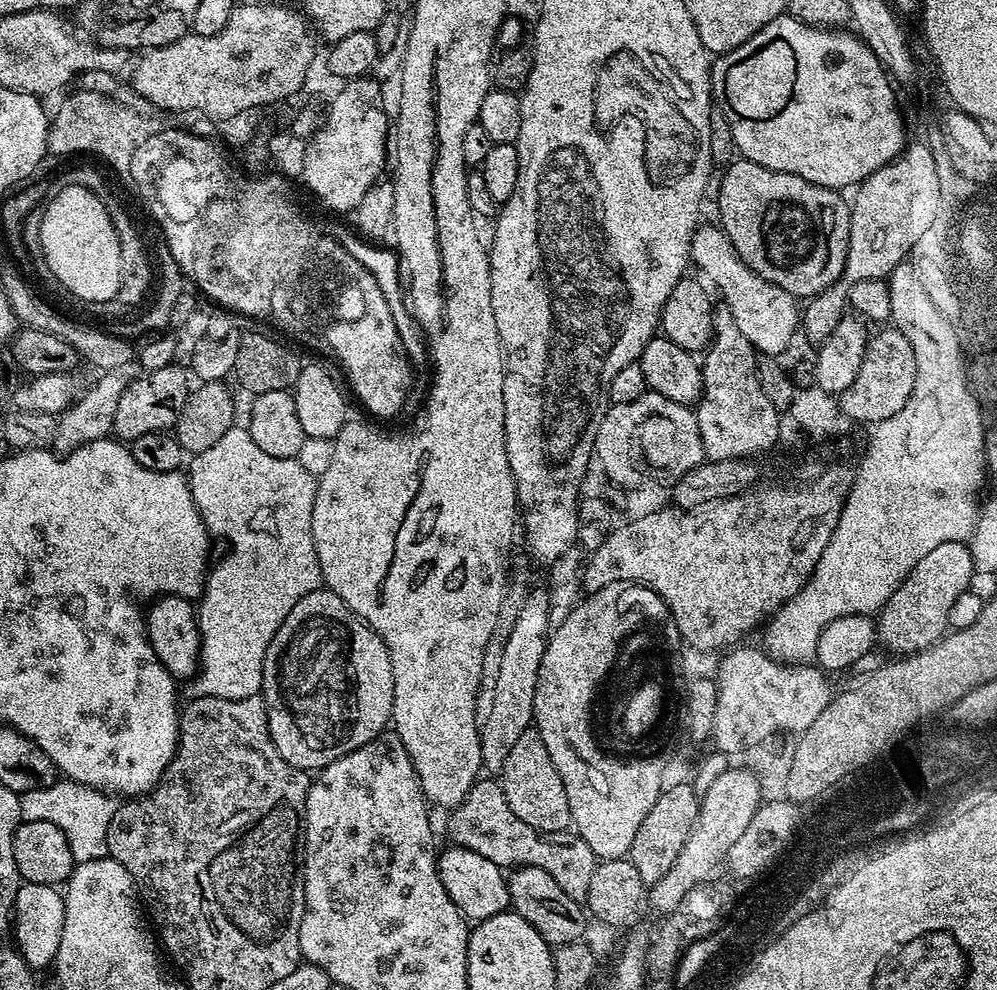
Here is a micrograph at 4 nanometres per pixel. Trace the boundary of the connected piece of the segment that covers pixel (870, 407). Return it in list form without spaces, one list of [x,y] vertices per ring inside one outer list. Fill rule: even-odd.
[[[895,326],[885,327],[885,332],[880,332],[868,341],[863,362],[858,376],[850,388],[845,390],[840,398],[841,409],[847,419],[851,421],[866,422],[868,426],[881,424],[890,414],[898,414],[902,406],[910,398],[914,390],[916,377],[916,363],[914,350],[910,342]]]

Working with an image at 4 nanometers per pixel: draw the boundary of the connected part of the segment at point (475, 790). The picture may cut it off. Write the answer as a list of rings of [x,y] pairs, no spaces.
[[[477,779],[464,801],[457,808],[451,809],[451,843],[457,848],[474,850],[474,854],[490,858],[490,862],[505,870],[541,867],[557,880],[570,898],[584,902],[589,893],[590,878],[598,865],[594,850],[590,850],[584,839],[571,831],[545,834],[534,830],[534,826],[526,826],[526,822],[522,822],[522,818],[510,810],[510,802],[506,802],[506,794],[499,783],[495,779],[484,779]]]

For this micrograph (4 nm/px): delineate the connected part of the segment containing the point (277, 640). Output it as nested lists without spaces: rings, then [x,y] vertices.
[[[322,586],[298,601],[278,626],[266,650],[260,692],[266,706],[268,733],[280,757],[295,768],[319,770],[366,746],[389,727],[394,670],[386,642],[365,620],[359,620],[338,594]]]

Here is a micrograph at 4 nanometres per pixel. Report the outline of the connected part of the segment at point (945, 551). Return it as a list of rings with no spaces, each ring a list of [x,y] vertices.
[[[963,540],[958,542],[942,542],[942,546],[934,546],[926,558],[922,558],[910,570],[910,574],[894,590],[894,594],[887,600],[884,607],[878,613],[878,640],[884,643],[892,654],[911,654],[921,652],[924,648],[929,648],[935,644],[949,631],[948,619],[950,618],[950,609],[954,607],[958,594],[969,591],[968,584],[974,577],[972,567],[972,549]]]

